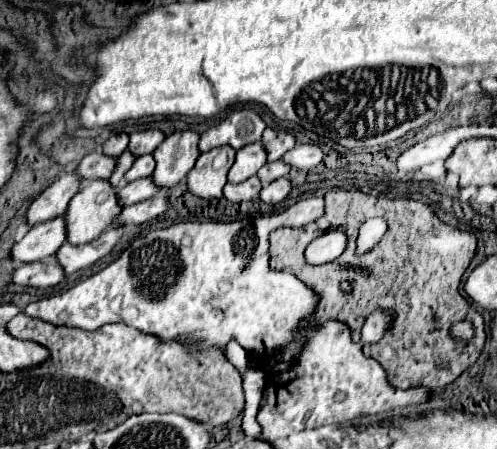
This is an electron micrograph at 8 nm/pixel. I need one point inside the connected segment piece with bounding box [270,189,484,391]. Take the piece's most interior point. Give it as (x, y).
(414, 272)

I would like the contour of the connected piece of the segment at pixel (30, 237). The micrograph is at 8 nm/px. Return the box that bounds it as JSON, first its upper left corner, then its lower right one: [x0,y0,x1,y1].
[12,215,66,261]

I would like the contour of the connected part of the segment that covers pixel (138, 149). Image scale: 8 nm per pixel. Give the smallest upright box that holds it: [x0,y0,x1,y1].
[128,129,164,157]

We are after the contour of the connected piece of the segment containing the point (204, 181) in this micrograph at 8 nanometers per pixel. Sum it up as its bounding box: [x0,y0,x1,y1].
[188,145,236,199]

